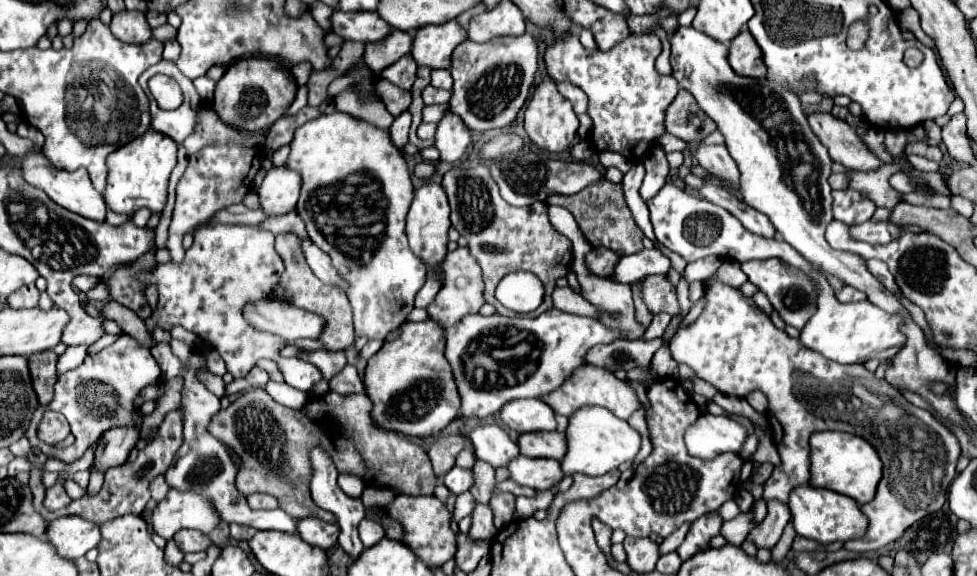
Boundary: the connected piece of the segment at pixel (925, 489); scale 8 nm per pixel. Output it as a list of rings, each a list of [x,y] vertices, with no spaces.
[[[709,278],[705,282],[707,304],[701,312],[701,316],[685,326],[685,340],[671,340],[671,356],[677,362],[687,364],[697,372],[697,376],[717,390],[721,394],[739,396],[743,398],[751,390],[761,390],[769,398],[769,426],[773,436],[773,442],[781,456],[781,466],[773,470],[771,478],[765,482],[763,500],[779,500],[785,502],[791,488],[809,482],[811,476],[810,461],[807,456],[809,450],[809,436],[817,430],[843,430],[853,432],[863,438],[867,438],[879,452],[883,460],[883,478],[877,486],[877,494],[871,502],[863,504],[859,510],[867,516],[869,528],[863,538],[847,540],[845,548],[851,552],[869,552],[879,550],[897,538],[919,518],[941,510],[941,506],[947,500],[947,490],[951,480],[955,478],[955,466],[961,456],[961,448],[957,438],[949,432],[947,426],[939,424],[929,412],[909,404],[887,380],[879,380],[873,372],[865,370],[861,364],[837,364],[833,360],[823,358],[821,354],[809,352],[801,346],[799,340],[789,338],[785,332],[777,330],[769,316],[757,308],[757,304],[751,298],[745,298],[741,290],[723,284],[715,278]]]

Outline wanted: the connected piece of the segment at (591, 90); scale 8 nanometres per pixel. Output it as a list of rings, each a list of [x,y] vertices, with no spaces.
[[[577,34],[567,36],[565,40],[555,40],[551,48],[545,52],[545,64],[547,72],[553,80],[569,80],[577,84],[589,98],[587,114],[593,120],[591,128],[591,140],[597,152],[611,150],[623,154],[631,162],[641,162],[647,152],[655,146],[655,138],[663,134],[663,118],[665,118],[665,108],[673,102],[679,82],[671,74],[661,74],[655,68],[655,60],[661,54],[661,40],[659,36],[629,36],[629,40],[613,46],[611,50],[587,50],[581,46]]]

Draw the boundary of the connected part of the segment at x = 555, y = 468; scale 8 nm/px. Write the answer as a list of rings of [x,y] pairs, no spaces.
[[[519,454],[507,464],[509,478],[519,482],[521,486],[537,488],[537,490],[547,490],[551,484],[559,482],[561,476],[561,466],[557,460],[549,458],[527,458]]]

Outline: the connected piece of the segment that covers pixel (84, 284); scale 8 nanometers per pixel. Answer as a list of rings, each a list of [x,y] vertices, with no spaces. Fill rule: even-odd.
[[[77,276],[77,278],[73,280],[73,284],[75,284],[75,288],[79,288],[81,292],[89,292],[91,288],[95,288],[95,286],[99,284],[99,278],[95,278],[95,276]]]

